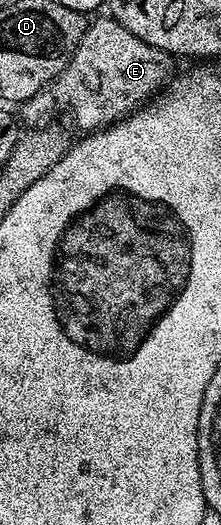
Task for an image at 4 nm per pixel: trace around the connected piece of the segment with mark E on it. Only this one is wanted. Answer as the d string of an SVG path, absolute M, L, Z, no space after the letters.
M104 16L98 21L90 20L86 24L83 39L79 39L64 71L48 87L20 106L22 118L25 116L29 121L41 121L56 105L66 105L73 112L74 123L85 129L81 131L96 131L140 109L166 84L165 76L169 73L170 58L160 49L151 47L143 43L143 39L131 35L131 31L127 31L127 27L113 20L112 16Z

